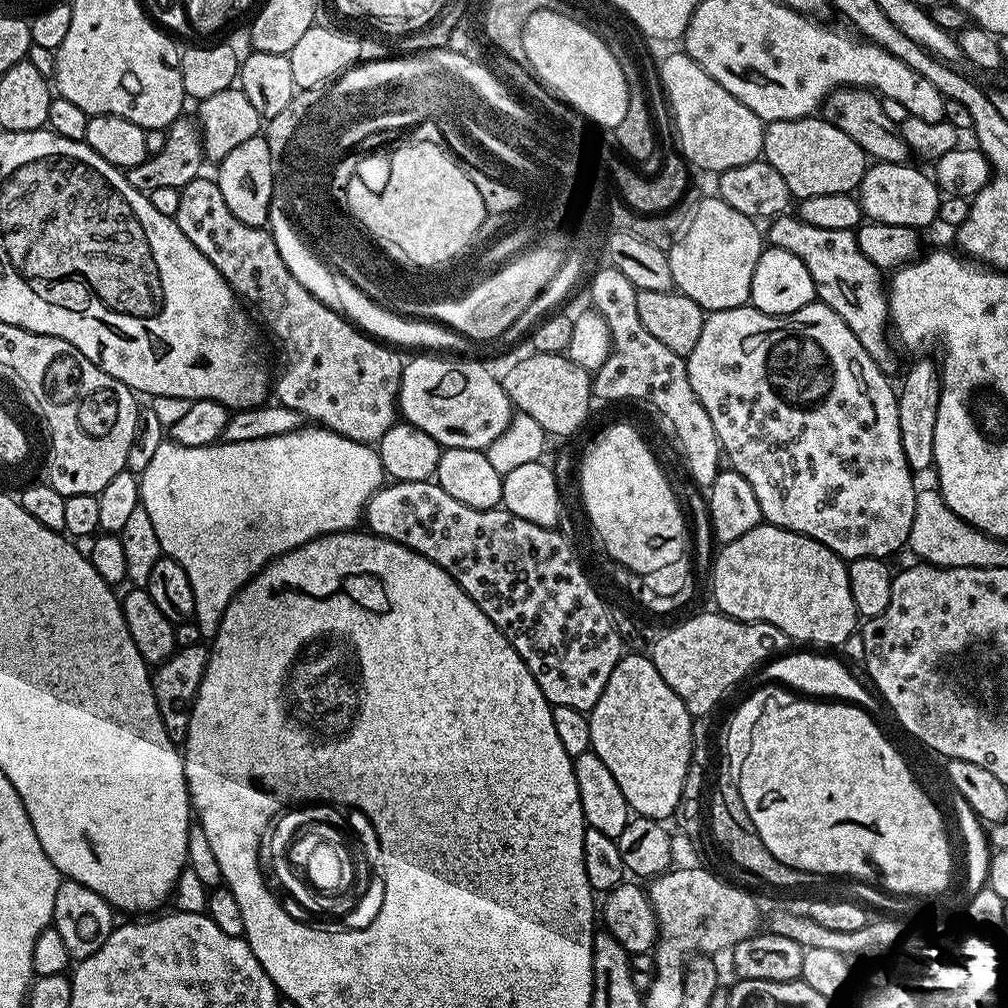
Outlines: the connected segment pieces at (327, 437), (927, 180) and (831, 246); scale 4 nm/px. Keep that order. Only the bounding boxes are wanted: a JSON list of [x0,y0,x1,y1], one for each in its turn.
[[138,426,386,638],[858,163,942,230],[766,214,896,374]]

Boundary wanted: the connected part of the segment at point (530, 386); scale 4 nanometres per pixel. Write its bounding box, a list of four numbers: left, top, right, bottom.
[502,352,594,436]

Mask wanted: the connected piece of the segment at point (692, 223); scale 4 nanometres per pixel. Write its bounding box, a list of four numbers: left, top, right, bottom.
[667,195,766,313]

